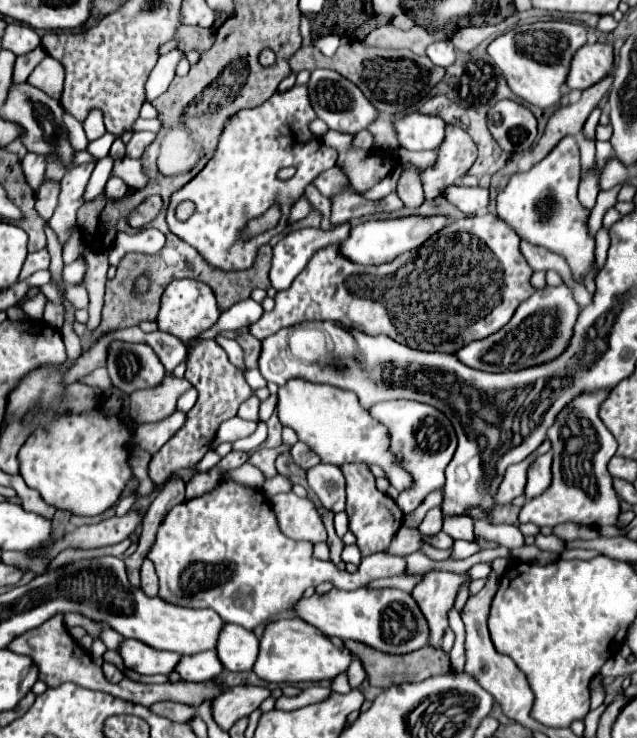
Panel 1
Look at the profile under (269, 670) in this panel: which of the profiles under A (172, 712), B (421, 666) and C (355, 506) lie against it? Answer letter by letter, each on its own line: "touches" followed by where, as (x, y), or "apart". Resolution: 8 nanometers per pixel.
A: apart
B: touches (346, 649)
C: apart

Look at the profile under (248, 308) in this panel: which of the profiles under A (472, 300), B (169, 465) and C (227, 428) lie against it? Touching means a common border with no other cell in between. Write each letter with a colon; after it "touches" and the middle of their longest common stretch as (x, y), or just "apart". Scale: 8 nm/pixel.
A: touches (256, 320)
B: touches (204, 339)
C: apart

